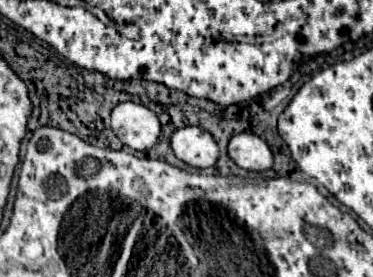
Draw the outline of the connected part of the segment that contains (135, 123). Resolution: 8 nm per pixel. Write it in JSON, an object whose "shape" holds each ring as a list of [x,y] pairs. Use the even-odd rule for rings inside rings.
{"shape":[[[126,101],[112,109],[112,131],[130,149],[146,151],[158,141],[160,121],[146,105]]]}

